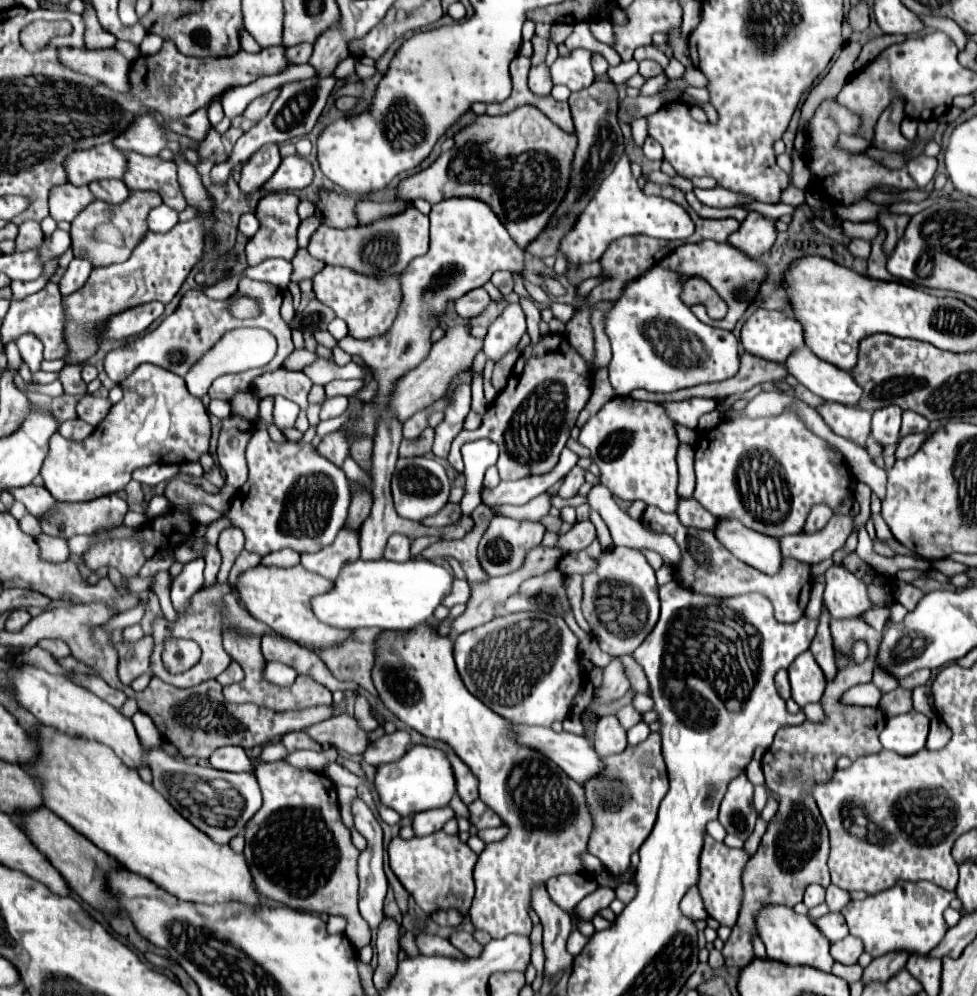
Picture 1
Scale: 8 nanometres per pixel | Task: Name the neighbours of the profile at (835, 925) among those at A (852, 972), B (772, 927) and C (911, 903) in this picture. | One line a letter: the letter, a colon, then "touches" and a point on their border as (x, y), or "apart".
A: apart
B: touches (820, 931)
C: touches (845, 922)

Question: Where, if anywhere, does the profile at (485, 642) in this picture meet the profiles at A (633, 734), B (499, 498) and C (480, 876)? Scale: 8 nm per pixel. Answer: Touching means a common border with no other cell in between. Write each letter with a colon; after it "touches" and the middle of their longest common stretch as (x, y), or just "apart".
A: apart
B: apart
C: touches (471, 692)

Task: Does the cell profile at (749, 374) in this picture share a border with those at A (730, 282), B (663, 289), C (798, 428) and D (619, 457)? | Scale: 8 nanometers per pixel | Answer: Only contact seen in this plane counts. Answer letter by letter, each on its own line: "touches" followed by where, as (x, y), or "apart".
A: apart
B: touches (691, 386)
C: apart
D: touches (643, 400)

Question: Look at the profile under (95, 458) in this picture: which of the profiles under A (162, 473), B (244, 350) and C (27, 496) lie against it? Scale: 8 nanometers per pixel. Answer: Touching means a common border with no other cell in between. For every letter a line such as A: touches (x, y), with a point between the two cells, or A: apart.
A: touches (151, 464)
B: touches (188, 389)
C: touches (51, 493)

